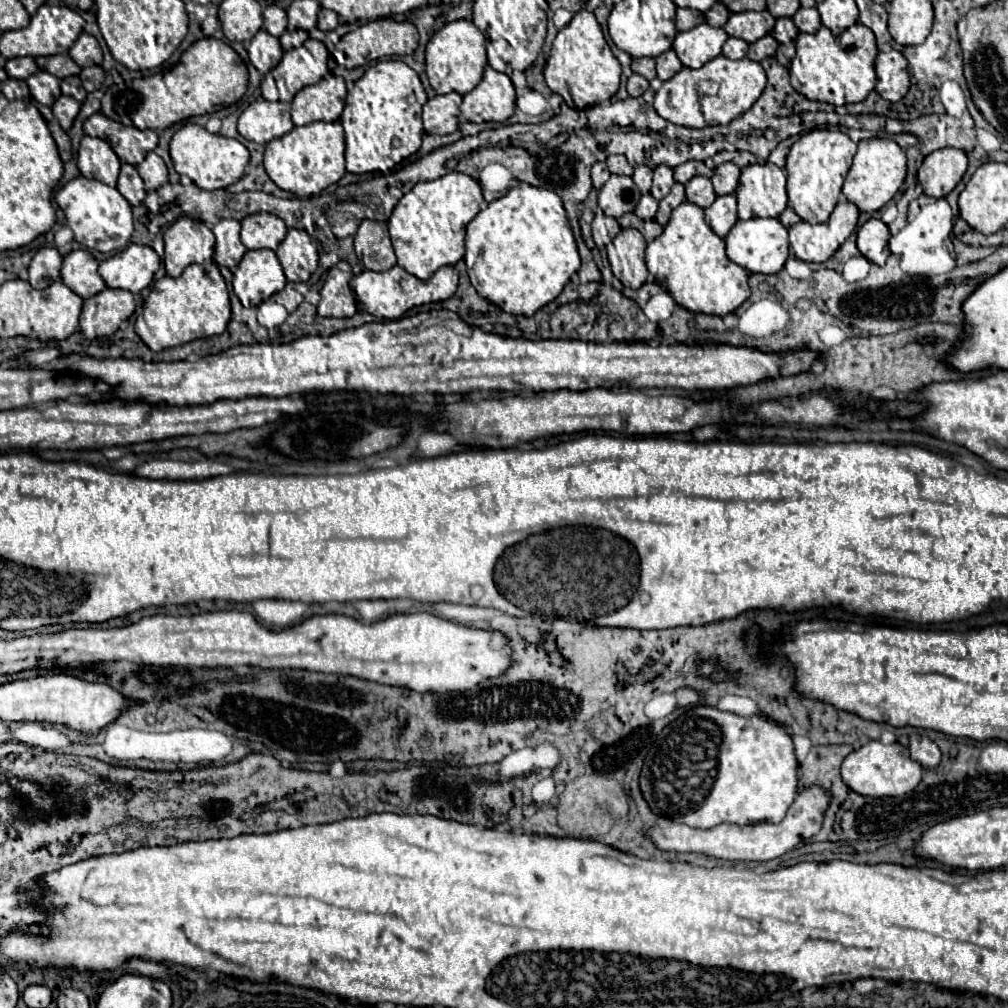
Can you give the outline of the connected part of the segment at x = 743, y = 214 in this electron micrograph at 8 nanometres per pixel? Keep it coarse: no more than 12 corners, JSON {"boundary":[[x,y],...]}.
{"boundary":[[745,167],[739,219],[779,217],[787,207],[783,169]]}

